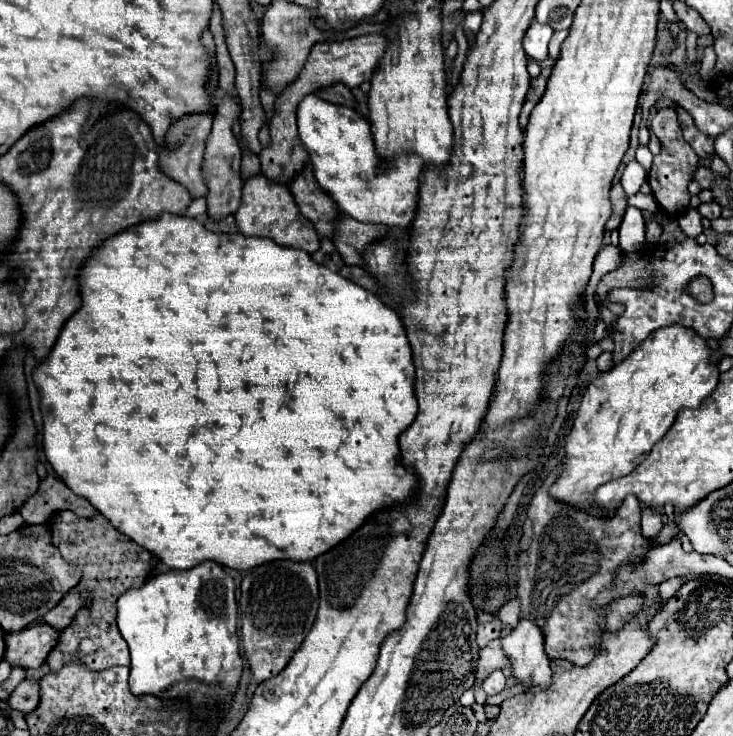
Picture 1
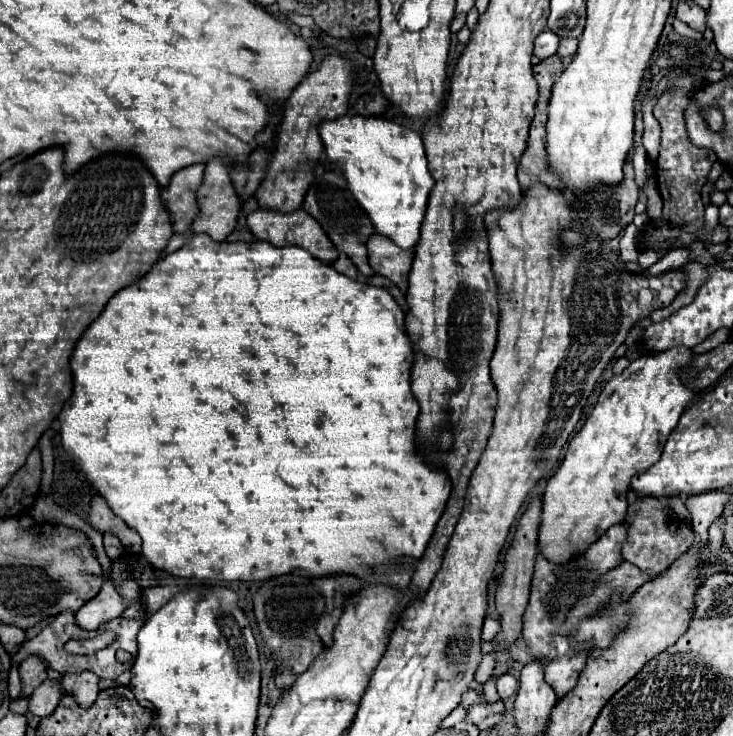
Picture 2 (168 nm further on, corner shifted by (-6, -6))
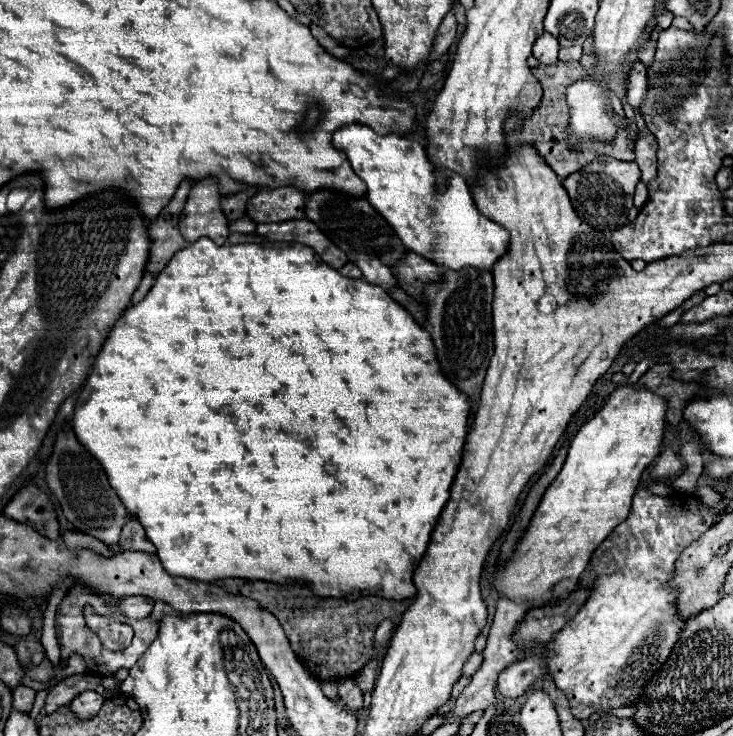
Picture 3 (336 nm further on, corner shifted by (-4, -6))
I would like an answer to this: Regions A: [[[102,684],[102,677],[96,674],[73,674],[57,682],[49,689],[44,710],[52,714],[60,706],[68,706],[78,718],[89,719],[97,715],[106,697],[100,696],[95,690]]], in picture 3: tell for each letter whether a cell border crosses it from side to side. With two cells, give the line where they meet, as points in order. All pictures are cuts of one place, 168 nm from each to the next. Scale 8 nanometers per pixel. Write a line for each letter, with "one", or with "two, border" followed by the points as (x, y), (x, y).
A: two, border (93, 690), (86, 689), (81, 691), (67, 704)

